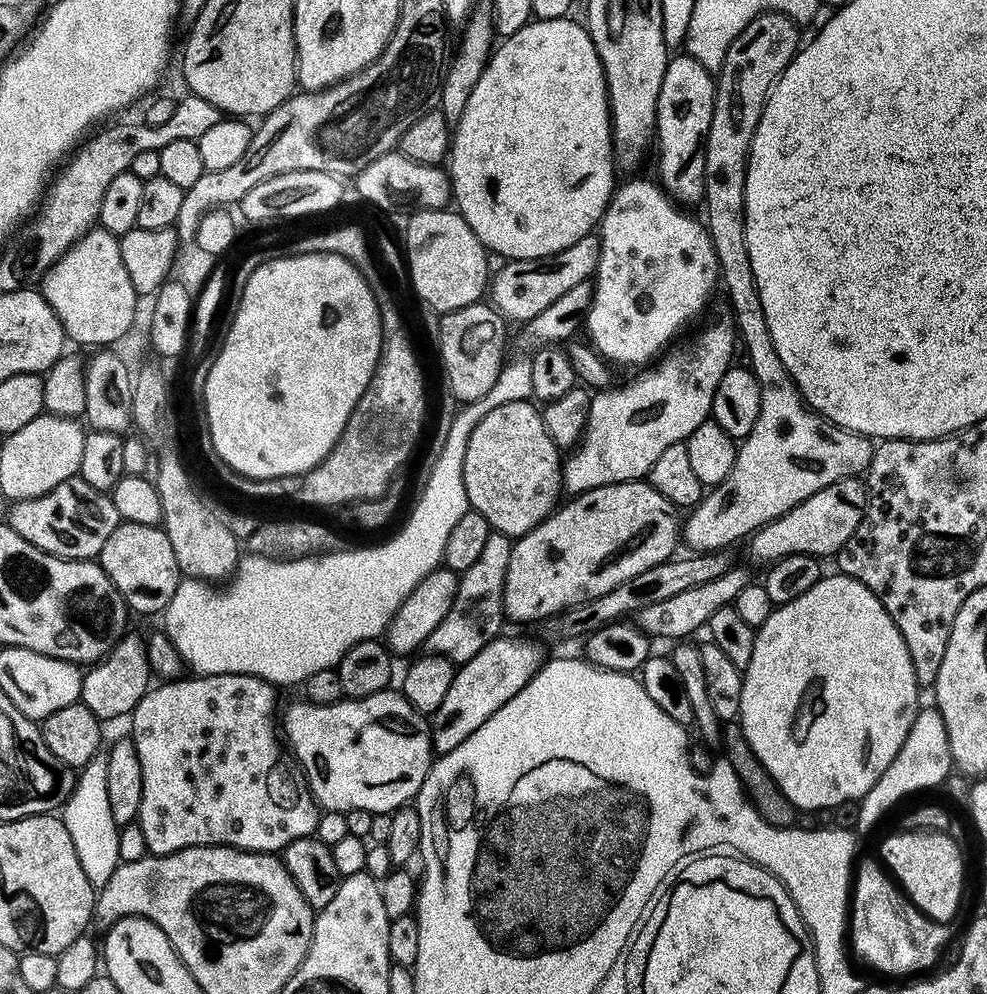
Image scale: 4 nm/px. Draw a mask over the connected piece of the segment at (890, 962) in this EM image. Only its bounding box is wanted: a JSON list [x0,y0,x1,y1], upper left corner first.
[850,859,948,976]

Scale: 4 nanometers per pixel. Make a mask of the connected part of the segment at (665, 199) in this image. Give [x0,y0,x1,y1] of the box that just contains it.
[586,178,721,365]

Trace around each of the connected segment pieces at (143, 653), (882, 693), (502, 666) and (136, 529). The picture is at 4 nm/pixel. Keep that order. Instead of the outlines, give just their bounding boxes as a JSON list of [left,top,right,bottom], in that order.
[[80,635,150,722],[738,574,922,810],[430,634,545,754],[98,520,182,616]]

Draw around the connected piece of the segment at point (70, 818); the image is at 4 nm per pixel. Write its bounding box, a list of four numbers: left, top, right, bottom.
[62,755,122,886]

